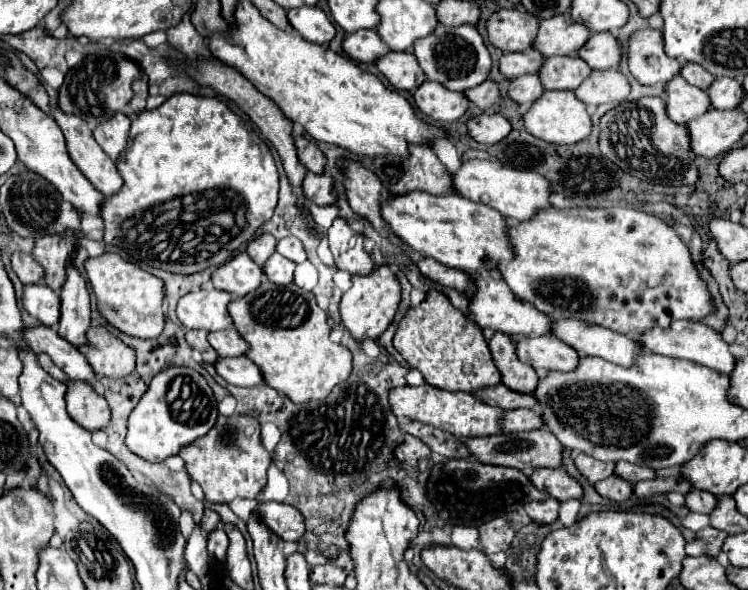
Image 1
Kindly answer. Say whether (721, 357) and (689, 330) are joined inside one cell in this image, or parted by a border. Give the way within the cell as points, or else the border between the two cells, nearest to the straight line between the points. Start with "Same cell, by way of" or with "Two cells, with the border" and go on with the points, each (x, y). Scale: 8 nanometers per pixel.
Same cell, by way of (703, 354)

